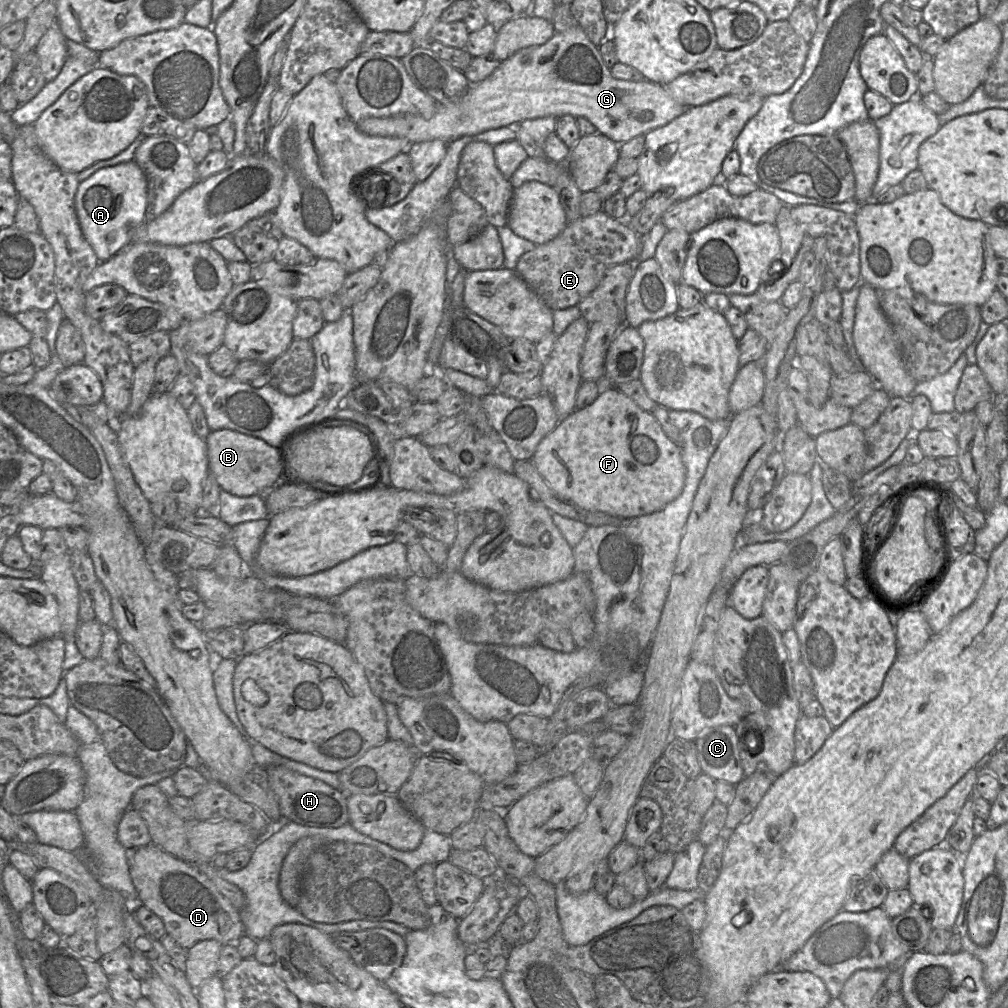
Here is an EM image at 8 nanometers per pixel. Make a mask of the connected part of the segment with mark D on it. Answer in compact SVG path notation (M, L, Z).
M150 844L130 853L129 872L143 905L162 919L167 934L182 948L203 940L234 945L245 936L239 910L194 865Z

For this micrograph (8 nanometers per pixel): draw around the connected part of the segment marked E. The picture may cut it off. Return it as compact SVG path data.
M601 210L568 224L555 239L522 255L515 271L551 311L556 311L577 306L595 290L609 268L636 260L641 251L641 236Z

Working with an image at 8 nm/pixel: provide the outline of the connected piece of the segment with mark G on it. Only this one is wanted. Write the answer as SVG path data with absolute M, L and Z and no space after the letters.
M576 24L563 32L555 32L544 44L523 48L501 61L497 69L484 81L470 84L458 99L438 105L436 112L429 119L415 114L403 114L386 118L366 118L356 124L361 132L370 136L404 138L411 144L435 139L449 143L463 136L477 135L525 120L571 115L575 118L587 118L596 127L598 133L615 143L623 144L634 137L648 134L654 129L667 125L684 114L687 108L690 107L684 107L676 102L663 85L647 80L633 82L614 78L605 65L598 47Z

